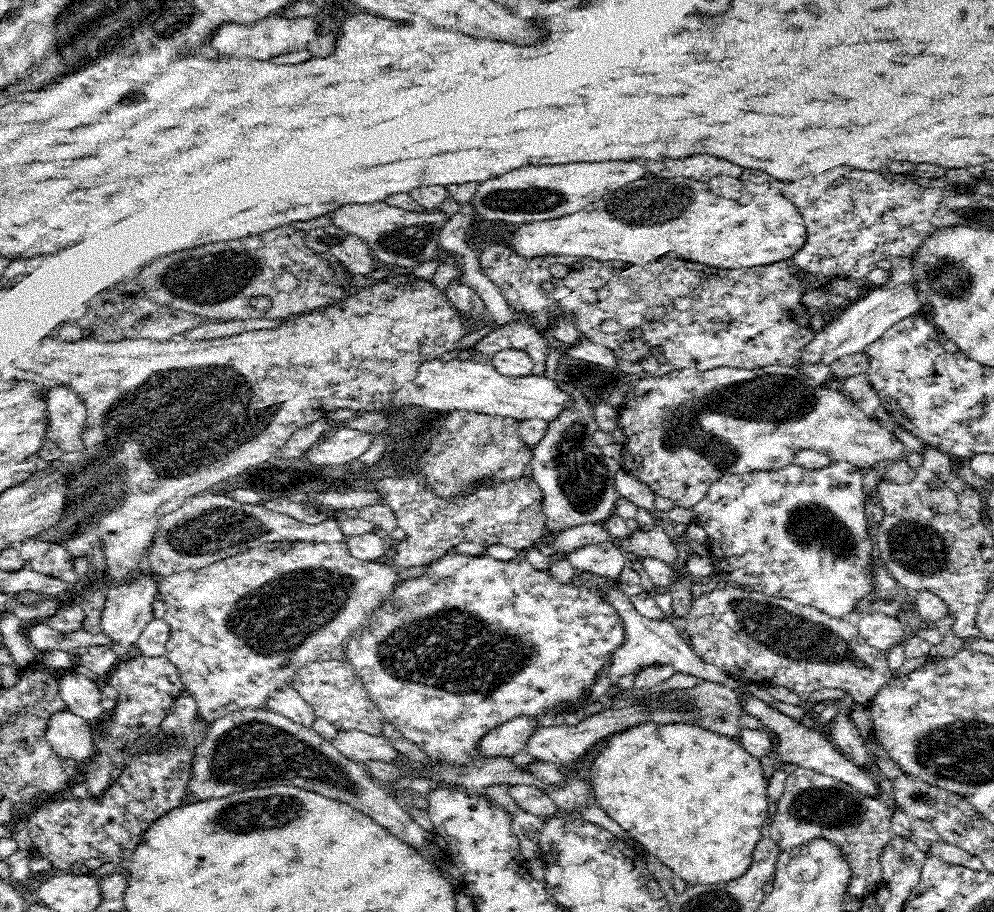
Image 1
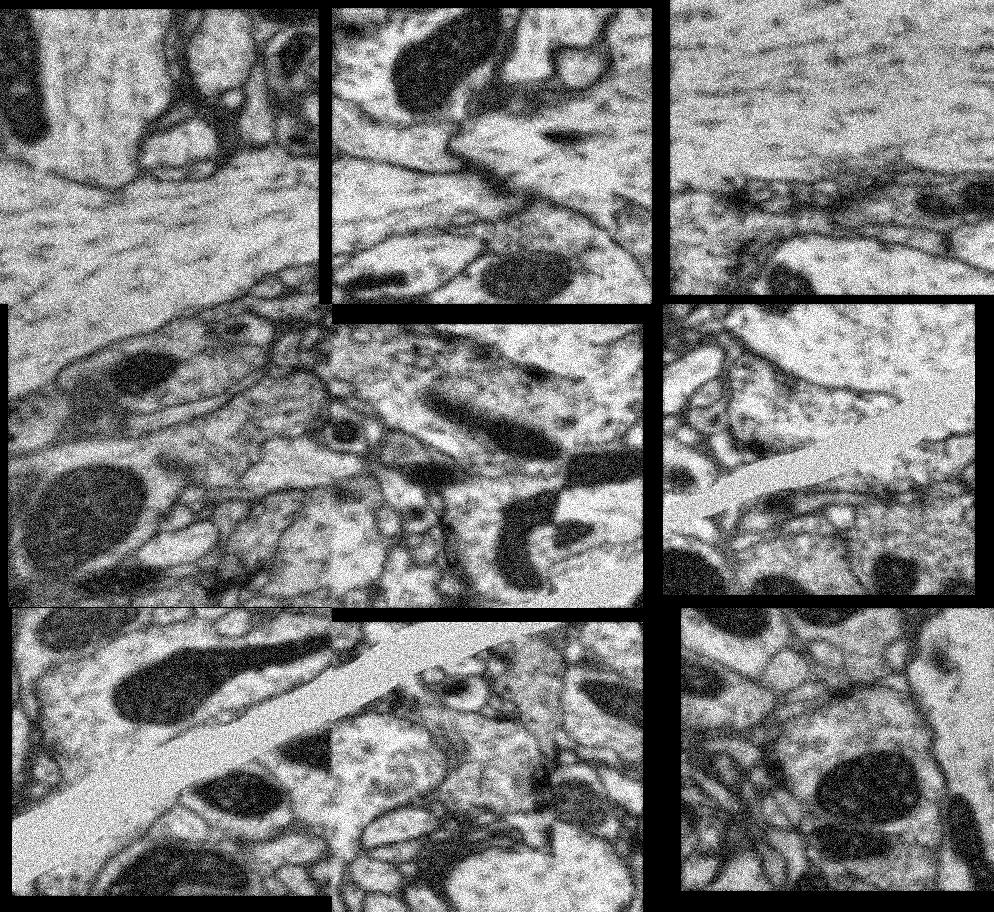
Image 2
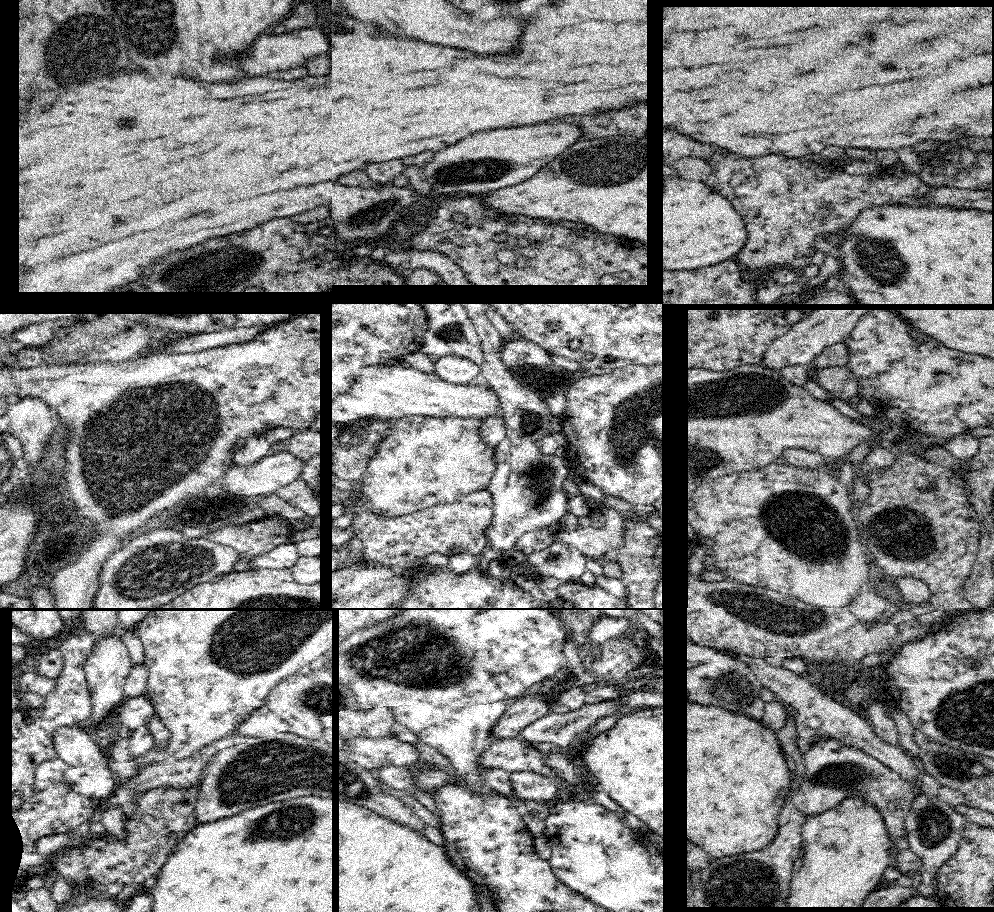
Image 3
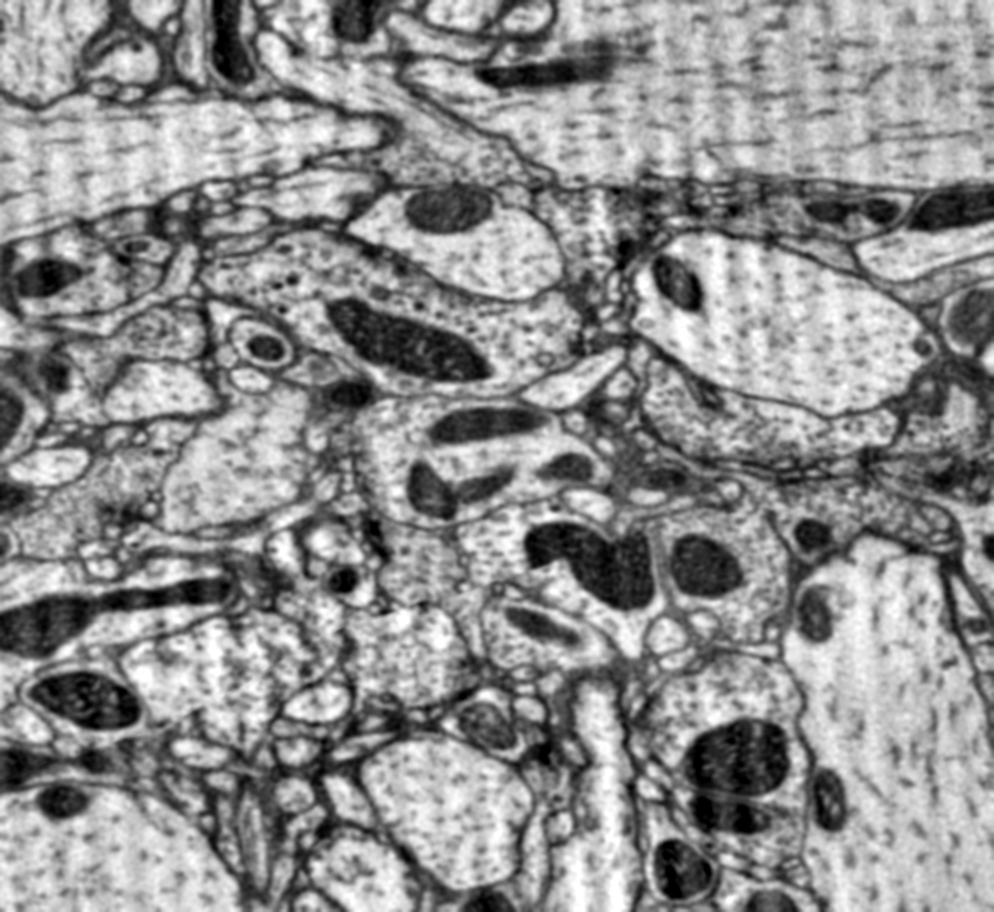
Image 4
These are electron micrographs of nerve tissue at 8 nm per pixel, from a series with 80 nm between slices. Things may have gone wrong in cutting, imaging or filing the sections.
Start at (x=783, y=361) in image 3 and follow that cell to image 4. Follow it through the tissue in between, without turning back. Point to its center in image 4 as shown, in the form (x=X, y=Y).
(x=564, y=390)

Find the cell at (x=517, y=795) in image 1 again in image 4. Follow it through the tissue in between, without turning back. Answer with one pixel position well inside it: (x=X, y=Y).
(x=294, y=795)

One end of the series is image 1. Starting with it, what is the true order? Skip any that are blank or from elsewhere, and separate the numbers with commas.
1, 3, 2, 4

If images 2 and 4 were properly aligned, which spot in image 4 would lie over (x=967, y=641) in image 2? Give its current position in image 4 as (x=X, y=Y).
(x=845, y=615)

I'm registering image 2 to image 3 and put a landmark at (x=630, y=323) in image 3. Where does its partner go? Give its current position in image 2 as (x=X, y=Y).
(x=520, y=431)

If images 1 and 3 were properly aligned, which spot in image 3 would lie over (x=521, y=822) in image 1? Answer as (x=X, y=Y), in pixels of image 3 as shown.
(x=525, y=806)

